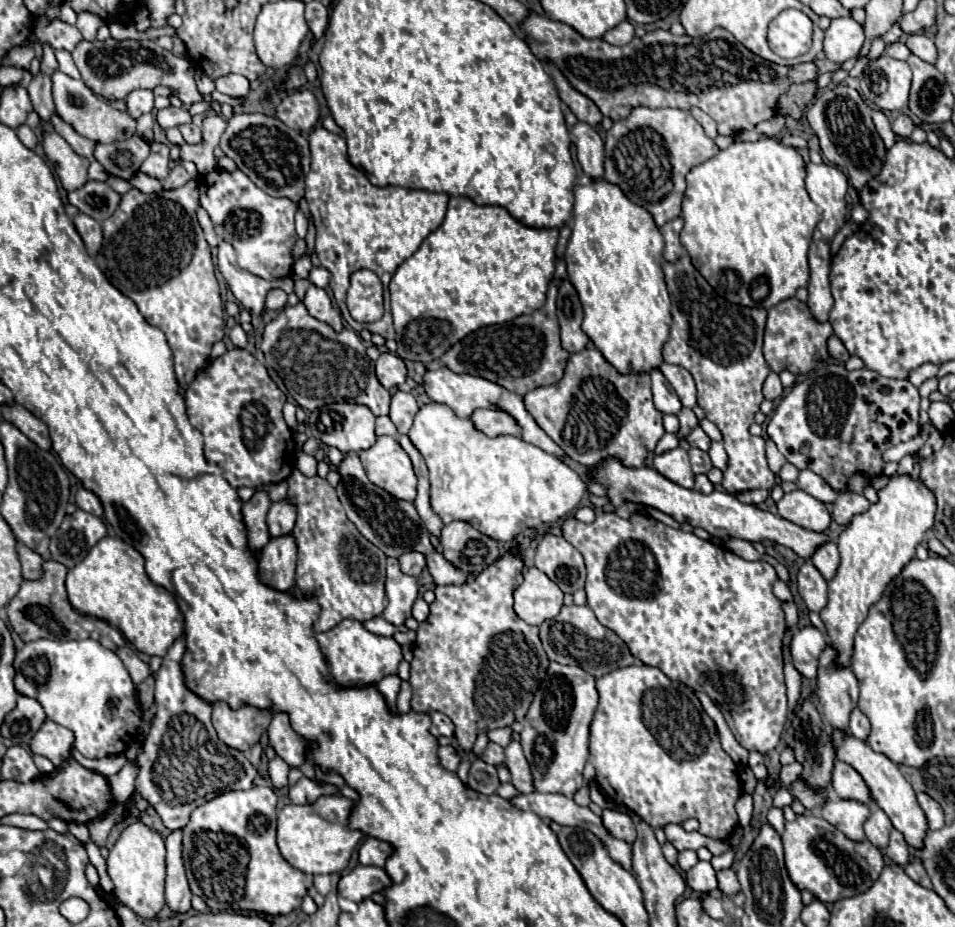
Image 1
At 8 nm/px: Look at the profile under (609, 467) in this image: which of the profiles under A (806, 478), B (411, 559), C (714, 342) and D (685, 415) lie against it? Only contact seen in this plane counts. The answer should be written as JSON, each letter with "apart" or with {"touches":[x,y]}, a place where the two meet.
{"A":"apart","B":"apart","C":{"touches":[729,493]},"D":"apart"}

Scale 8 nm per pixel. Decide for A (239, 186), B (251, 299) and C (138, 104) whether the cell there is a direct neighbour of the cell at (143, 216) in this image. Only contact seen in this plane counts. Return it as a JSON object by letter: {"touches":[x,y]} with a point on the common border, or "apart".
{"A":{"touches":[198,192]},"B":{"touches":[215,265]},"C":"apart"}

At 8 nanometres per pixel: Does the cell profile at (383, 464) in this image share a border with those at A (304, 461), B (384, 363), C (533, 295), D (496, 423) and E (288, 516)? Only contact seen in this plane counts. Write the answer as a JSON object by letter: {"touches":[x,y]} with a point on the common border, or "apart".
{"A":"apart","B":"apart","C":"apart","D":"apart","E":"apart"}

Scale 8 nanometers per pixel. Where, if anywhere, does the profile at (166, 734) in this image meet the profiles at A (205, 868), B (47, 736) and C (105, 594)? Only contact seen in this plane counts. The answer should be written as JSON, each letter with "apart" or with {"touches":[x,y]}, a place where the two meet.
{"A":{"touches":[213,798]},"B":"apart","C":{"touches":[171,645]}}

